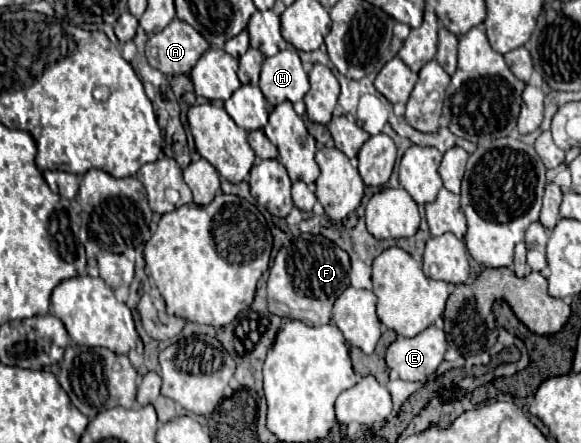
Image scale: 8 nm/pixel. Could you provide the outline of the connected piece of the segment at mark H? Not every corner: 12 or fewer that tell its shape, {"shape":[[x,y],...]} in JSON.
{"shape":[[299,54],[265,58],[259,88],[271,106],[301,102],[309,80]]}

